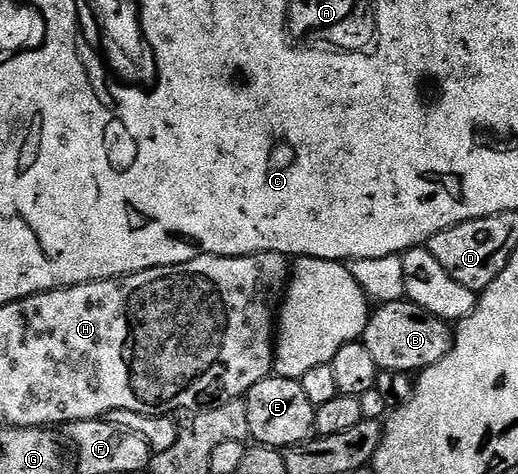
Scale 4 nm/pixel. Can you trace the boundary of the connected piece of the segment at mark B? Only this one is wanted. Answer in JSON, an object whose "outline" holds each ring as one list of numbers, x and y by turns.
{"outline":[[401,301,379,304,369,314,362,342,374,356,374,365,378,365,380,370,419,373,430,365,438,365,438,361,450,353,453,338,454,331,449,320,439,319,418,305]]}

